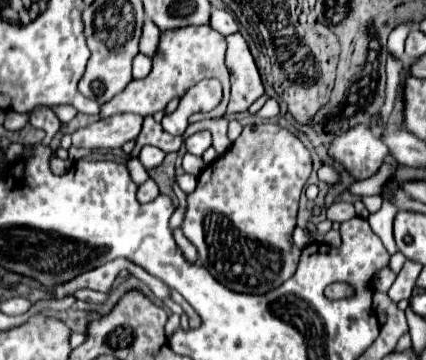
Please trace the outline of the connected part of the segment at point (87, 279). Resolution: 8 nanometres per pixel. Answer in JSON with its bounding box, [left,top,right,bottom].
[54,259,136,299]

